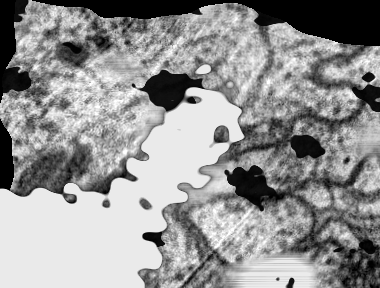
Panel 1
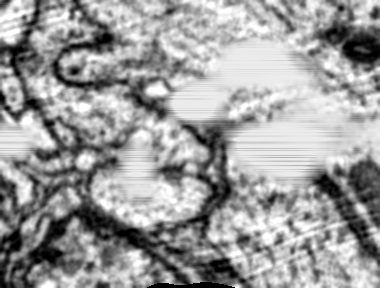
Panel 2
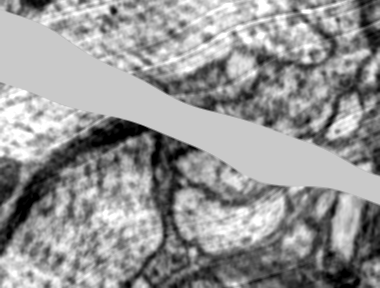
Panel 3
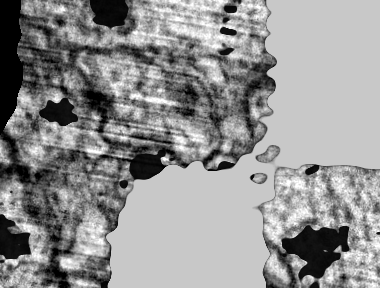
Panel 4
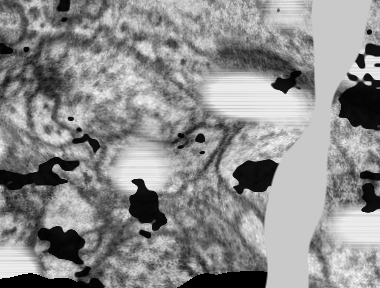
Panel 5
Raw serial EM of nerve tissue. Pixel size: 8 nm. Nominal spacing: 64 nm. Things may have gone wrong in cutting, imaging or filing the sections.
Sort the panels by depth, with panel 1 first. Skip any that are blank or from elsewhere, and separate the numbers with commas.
1, 2, 3, 5, 4

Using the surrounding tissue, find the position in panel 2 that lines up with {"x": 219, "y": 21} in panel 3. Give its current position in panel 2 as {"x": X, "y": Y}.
{"x": 174, "y": 57}

